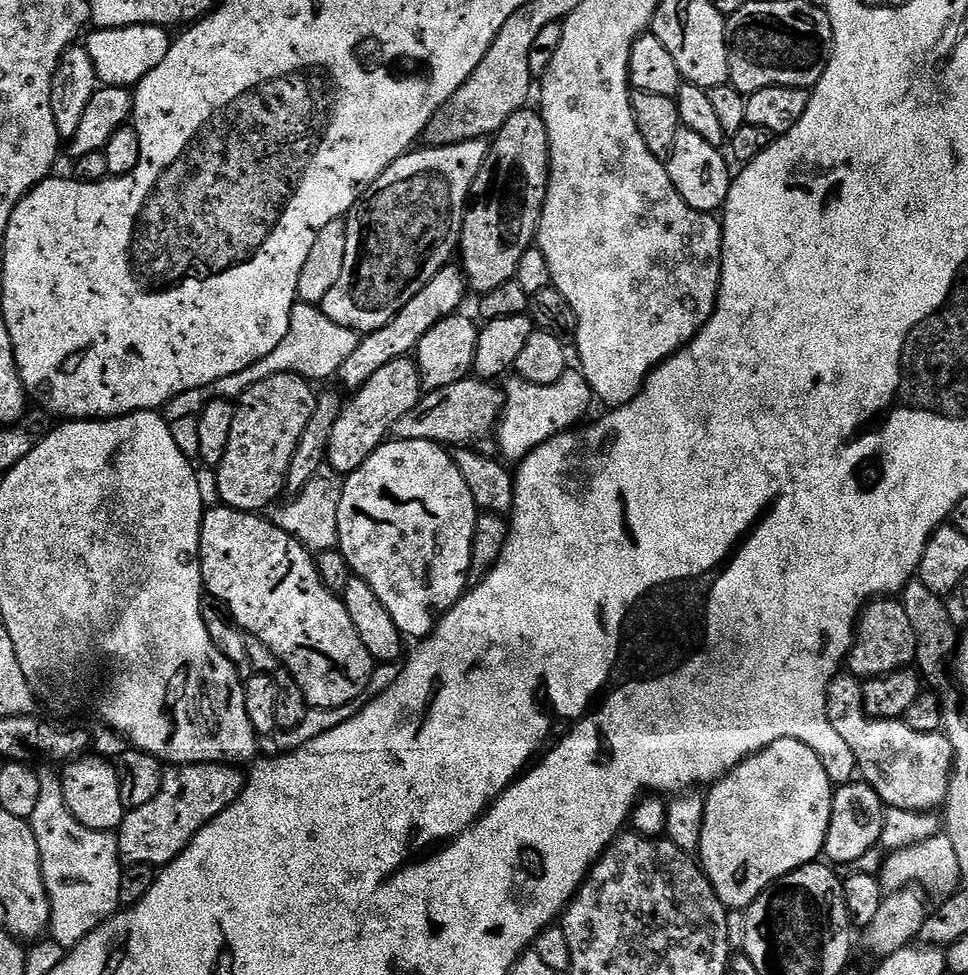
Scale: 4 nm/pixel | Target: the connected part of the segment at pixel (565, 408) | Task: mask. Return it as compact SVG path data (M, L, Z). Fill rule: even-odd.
M580 370L564 372L562 378L558 378L558 382L550 386L538 386L519 378L509 379L508 382L509 384L502 388L504 413L501 414L500 423L494 432L494 439L499 445L499 455L505 461L519 462L550 438L575 429L579 425L576 423L587 414L588 407L594 404L592 390Z

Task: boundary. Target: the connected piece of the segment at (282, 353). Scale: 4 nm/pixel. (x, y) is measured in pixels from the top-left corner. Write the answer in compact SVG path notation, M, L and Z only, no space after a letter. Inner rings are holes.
M297 302L292 307L290 314L290 330L266 358L262 358L258 363L250 365L246 370L238 374L230 374L230 378L222 378L214 382L210 388L199 388L198 390L186 390L186 394L178 394L171 402L164 405L162 415L169 424L178 422L178 418L199 417L204 405L217 398L239 401L240 395L250 386L262 382L262 378L270 378L274 374L294 374L303 376L309 382L316 380L328 380L339 373L342 362L354 354L360 342L361 333L346 326L338 326L330 318L326 318L323 307L315 304L301 304Z

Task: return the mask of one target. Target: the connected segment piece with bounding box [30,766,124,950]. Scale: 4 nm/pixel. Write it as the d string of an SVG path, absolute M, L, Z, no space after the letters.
M55 767L39 769L38 802L30 821L38 842L42 878L50 898L50 922L47 935L71 950L98 926L121 911L120 887L124 868L116 836L111 832L90 830L70 814L64 797L64 781Z

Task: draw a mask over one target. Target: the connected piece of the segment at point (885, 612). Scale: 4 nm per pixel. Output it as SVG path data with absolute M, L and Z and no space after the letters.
M881 598L871 601L868 607L860 613L852 650L846 661L847 671L861 682L877 680L879 676L901 672L903 668L909 667L915 659L916 635L914 634L914 626L910 626L910 617L906 615L903 603L896 598Z

